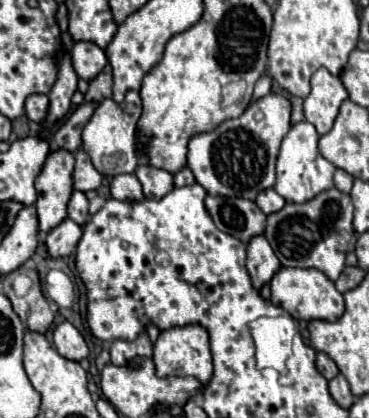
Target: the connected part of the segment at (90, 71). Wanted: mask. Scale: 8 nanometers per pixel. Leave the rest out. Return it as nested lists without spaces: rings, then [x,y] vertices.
[[[74,42],[72,64],[74,64],[74,70],[80,78],[90,82],[92,78],[96,78],[102,72],[106,62],[108,62],[106,54],[98,44],[94,44],[94,42]]]

